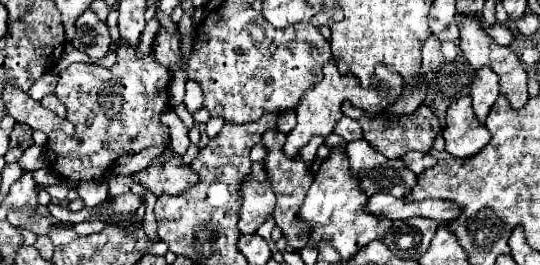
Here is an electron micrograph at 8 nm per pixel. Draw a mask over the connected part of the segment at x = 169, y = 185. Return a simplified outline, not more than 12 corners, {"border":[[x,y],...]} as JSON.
{"border":[[181,158],[149,166],[135,182],[155,196],[179,194],[199,178]]}

